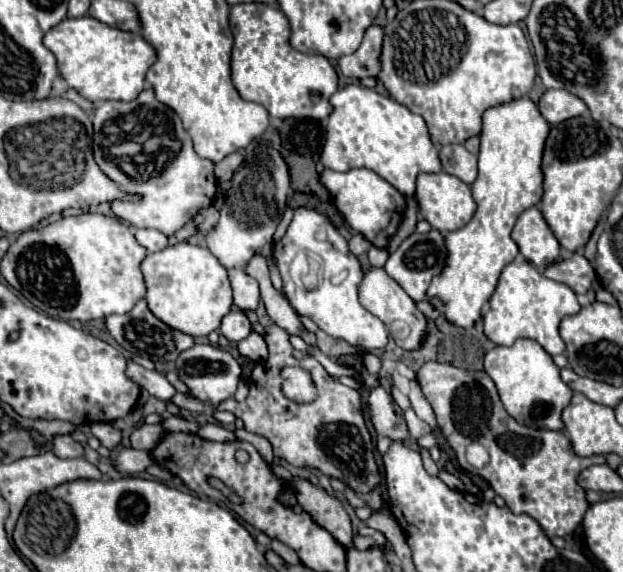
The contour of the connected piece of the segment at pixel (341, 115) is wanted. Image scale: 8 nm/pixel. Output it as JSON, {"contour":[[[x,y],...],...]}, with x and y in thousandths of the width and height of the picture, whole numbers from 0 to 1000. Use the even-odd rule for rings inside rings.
{"contour":[[[555,149],[530,170],[530,180],[536,194],[526,212],[523,250],[514,271],[520,292],[536,299],[571,292],[597,295],[652,344],[668,337],[668,309],[674,302],[709,299],[703,257],[690,243],[684,212],[648,184],[584,149]]]}

